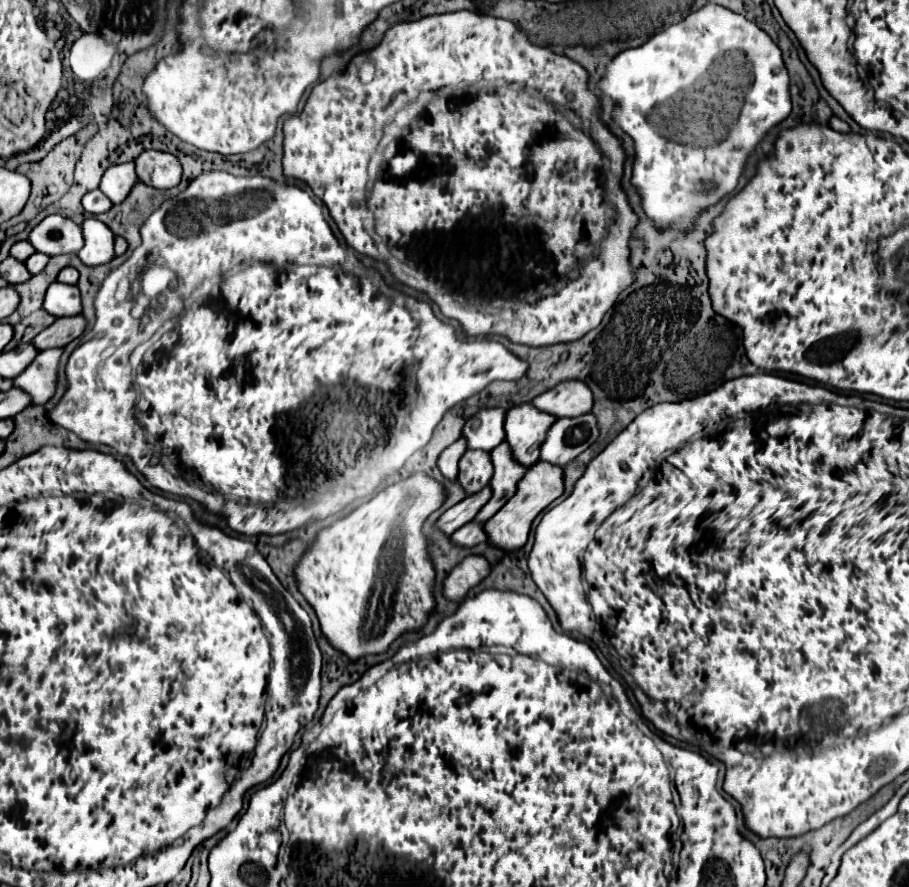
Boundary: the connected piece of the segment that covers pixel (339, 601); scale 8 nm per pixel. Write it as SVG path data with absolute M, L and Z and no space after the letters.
M418 472L318 530L308 552L296 562L298 592L314 608L328 644L348 660L386 652L404 632L420 630L436 608L436 572L422 526L446 496L444 484Z

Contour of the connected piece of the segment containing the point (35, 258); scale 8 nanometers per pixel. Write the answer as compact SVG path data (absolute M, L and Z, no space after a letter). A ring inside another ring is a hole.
M36 252L36 254L32 254L32 256L26 260L26 266L28 266L28 270L30 270L32 274L40 274L40 272L46 268L48 260L50 260L48 254L40 254L40 252Z

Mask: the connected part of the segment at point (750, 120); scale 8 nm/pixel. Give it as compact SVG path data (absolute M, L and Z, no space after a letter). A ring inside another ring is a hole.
M706 4L704 8L700 8L700 10L696 10L696 12L692 12L690 16L686 16L680 24L672 24L672 26L668 26L666 30L662 30L662 32L658 32L656 36L652 36L646 44L642 44L640 48L634 48L634 50L628 50L628 52L620 52L620 56L616 56L616 60L612 60L612 64L606 68L606 72L604 72L604 76L600 78L600 88L608 94L608 96L612 96L612 100L616 102L616 108L614 108L614 112L612 112L612 116L614 116L614 120L620 124L620 128L626 132L626 134L630 134L632 138L634 138L634 146L636 146L636 162L634 162L634 174L632 174L632 184L638 188L638 192L640 192L640 196L642 196L642 204L644 204L644 210L646 210L646 214L648 214L648 218L652 218L654 222L656 222L656 226L658 228L666 228L666 226L676 226L676 228L690 228L692 224L694 224L694 218L704 210L704 208L708 208L708 206L714 206L720 198L724 198L726 194L730 194L734 188L736 188L736 184L738 184L738 178L740 178L740 174L742 174L742 170L744 170L744 162L746 162L746 158L748 158L748 154L750 154L750 150L762 140L762 136L772 128L772 126L776 126L778 122L782 122L788 114L790 114L790 110L792 110L792 104L790 104L790 78L788 78L788 70L786 70L786 66L784 66L784 62L782 62L782 52L780 52L780 48L770 40L770 36L764 32L764 30L760 30L754 22L750 22L750 20L746 20L744 16L740 16L740 14L736 14L736 12L732 12L732 10L728 10L728 8L724 8L724 6L718 6L718 4ZM744 56L748 58L748 62L750 62L750 66L752 66L752 74L754 74L754 84L752 84L752 74L750 74L750 68L748 68L748 64L744 62Z

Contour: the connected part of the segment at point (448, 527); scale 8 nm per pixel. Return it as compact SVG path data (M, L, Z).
M486 486L484 490L476 492L476 494L470 494L468 498L464 498L462 502L458 502L456 506L452 506L450 510L446 510L440 520L438 520L438 528L444 532L444 534L452 534L456 532L458 528L462 528L464 524L472 522L476 518L476 514L486 506L486 502L492 498L492 488Z

